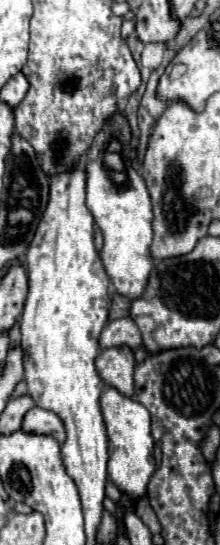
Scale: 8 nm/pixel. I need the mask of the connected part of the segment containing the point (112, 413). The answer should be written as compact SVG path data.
M108 386L100 394L100 408L108 434L108 476L132 500L138 500L142 494L146 494L148 480L156 468L154 438L150 432L150 414L140 402L124 396L120 390L112 386Z

